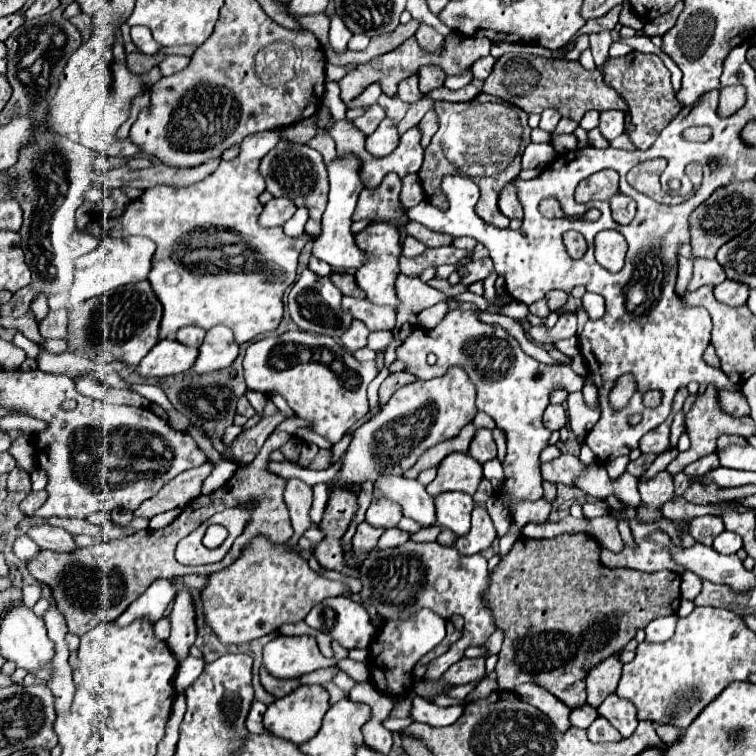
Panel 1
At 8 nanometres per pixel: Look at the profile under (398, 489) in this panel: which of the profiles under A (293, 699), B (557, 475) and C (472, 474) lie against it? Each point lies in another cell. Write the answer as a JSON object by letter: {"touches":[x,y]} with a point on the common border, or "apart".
{"A":"apart","B":"apart","C":{"touches":[428,493]}}

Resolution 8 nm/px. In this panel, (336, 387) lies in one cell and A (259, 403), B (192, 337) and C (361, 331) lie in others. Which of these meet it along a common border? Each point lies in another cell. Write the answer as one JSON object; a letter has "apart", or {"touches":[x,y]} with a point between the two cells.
{"A":{"touches":[259,391]},"B":"apart","C":{"touches":[345,347]}}

